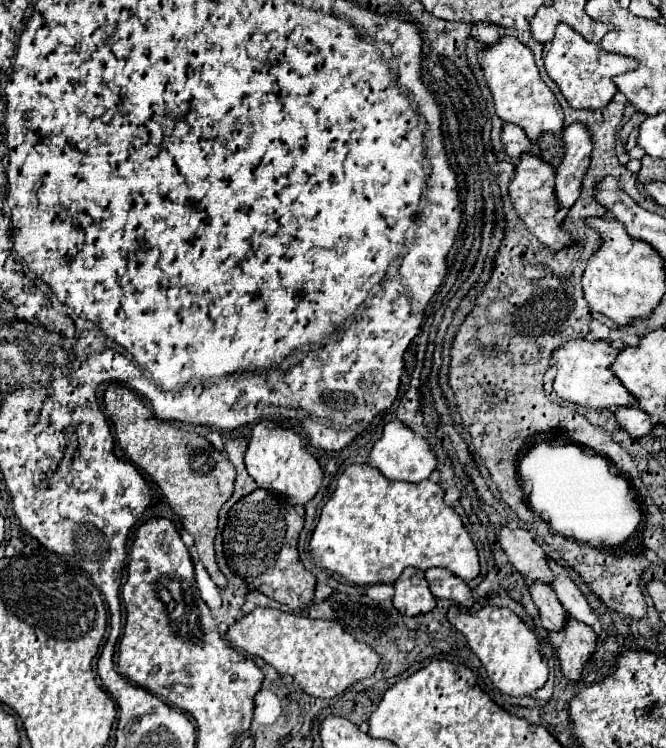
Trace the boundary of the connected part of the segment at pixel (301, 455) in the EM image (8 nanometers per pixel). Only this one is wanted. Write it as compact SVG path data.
M270 421L258 423L252 429L252 439L250 439L250 445L246 449L244 461L246 461L248 475L262 489L278 491L292 505L304 507L318 493L318 489L322 485L322 469L320 469L318 461L308 453L306 441L290 429L274 427L274 423L270 423Z

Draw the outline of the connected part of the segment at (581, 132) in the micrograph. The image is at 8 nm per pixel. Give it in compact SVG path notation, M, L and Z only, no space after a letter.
M572 123L564 129L564 159L556 169L556 197L560 207L572 207L580 197L582 179L590 167L592 137L584 123Z

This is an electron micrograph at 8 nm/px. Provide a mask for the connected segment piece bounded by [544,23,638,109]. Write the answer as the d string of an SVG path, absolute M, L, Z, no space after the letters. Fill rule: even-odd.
M560 23L556 27L556 35L550 41L548 55L544 59L544 69L546 69L548 77L558 85L558 89L562 91L566 101L576 109L606 107L616 93L616 85L612 79L626 71L634 71L636 67L638 67L636 59L602 51L600 45L592 45L592 43L584 41L582 35L576 33L566 23Z

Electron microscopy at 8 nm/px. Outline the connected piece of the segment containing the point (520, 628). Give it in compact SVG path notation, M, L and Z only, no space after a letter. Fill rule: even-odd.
M452 605L448 611L448 621L466 637L470 649L486 667L492 683L506 695L524 697L540 687L548 679L548 663L540 653L540 643L530 627L506 607L484 607L476 613L468 613L462 607Z

